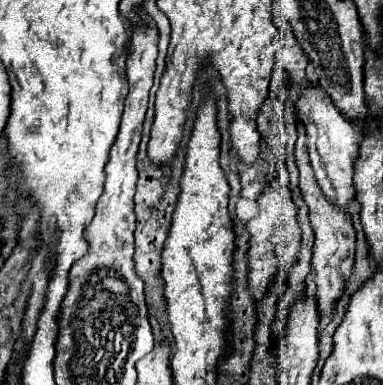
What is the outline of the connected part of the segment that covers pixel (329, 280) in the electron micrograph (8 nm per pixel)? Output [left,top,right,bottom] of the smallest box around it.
[295,117,355,325]

